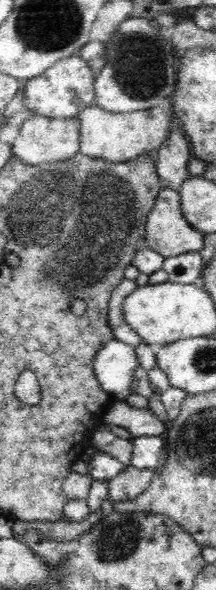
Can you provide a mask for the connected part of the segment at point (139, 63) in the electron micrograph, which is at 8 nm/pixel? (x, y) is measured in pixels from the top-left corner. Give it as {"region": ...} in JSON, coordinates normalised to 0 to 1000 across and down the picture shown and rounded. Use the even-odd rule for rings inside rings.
{"region":[[[657,29],[579,31],[477,69],[486,110],[435,142],[440,180],[593,192],[778,178],[819,142],[815,95],[796,73],[750,64],[741,44]]]}

